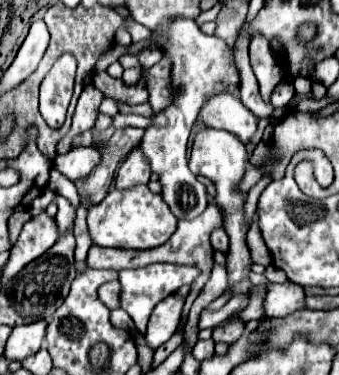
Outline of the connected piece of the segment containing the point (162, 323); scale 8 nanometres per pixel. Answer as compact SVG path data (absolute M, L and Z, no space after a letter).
M181 287L179 291L175 291L173 295L165 297L155 309L153 309L153 315L149 319L149 325L147 325L147 343L157 349L159 345L163 345L165 341L169 341L169 337L175 333L177 329L177 319L181 315L181 305L185 301L189 293L189 287Z

